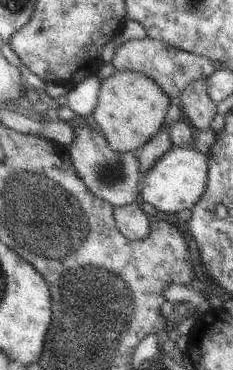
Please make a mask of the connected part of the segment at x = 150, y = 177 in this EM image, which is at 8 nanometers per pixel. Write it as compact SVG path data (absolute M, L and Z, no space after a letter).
M170 148L146 177L140 190L143 201L150 203L157 211L176 214L184 209L192 209L206 191L208 181L208 165L206 154L190 148Z

